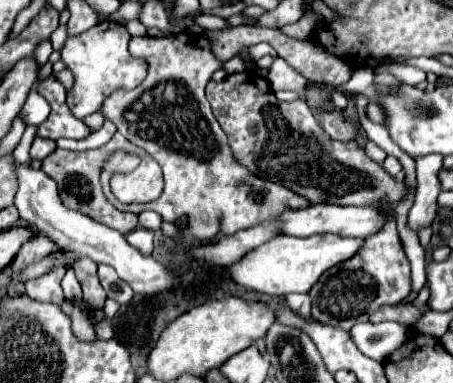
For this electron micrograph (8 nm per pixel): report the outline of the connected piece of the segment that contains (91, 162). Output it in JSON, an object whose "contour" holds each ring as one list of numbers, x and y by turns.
{"contour":[[119,132,101,148,97,150,85,150,85,152,73,152,73,150,61,150,57,148,55,152,51,152,43,162,41,162,41,170,53,178,59,186,59,196,61,200,77,210,77,212,83,212,87,216,91,216,93,220,109,226,109,228,115,228,119,230,121,234,129,234,131,230,137,228,137,214,131,214,131,212,119,212,107,198,105,194,101,192,101,182,99,182,99,176,101,176,101,168,103,164,109,160,111,154,115,154,117,150,121,152,127,152,127,154,139,154,141,150,137,146,133,146,127,138,123,138]]}

